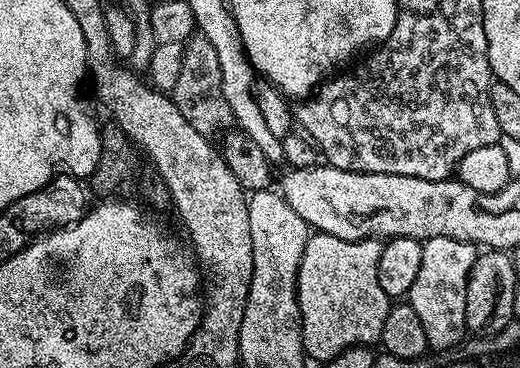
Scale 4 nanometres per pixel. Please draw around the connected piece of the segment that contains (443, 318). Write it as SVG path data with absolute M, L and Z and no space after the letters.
M430 237L422 247L422 268L414 279L406 298L414 315L422 319L429 350L452 349L466 337L466 283L468 273L478 256L477 246L471 241Z

